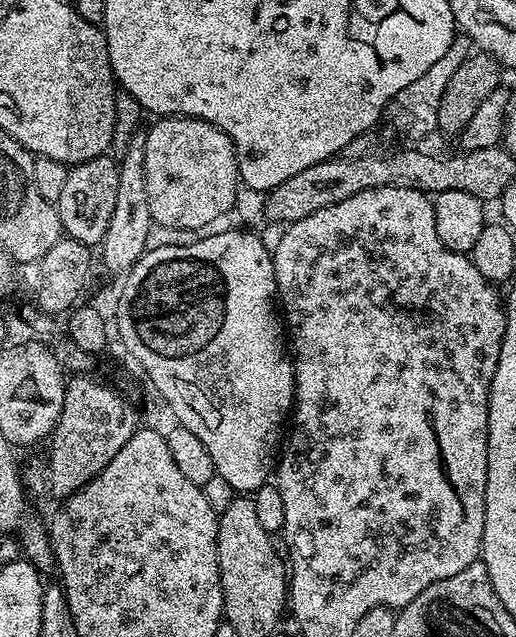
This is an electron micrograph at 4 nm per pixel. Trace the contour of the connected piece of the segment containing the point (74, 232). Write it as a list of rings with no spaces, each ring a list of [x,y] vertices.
[[[112,155],[96,156],[82,164],[69,168],[67,182],[57,199],[57,213],[64,235],[90,246],[100,245],[107,234],[111,213],[115,210],[115,198],[119,194],[118,161]]]

